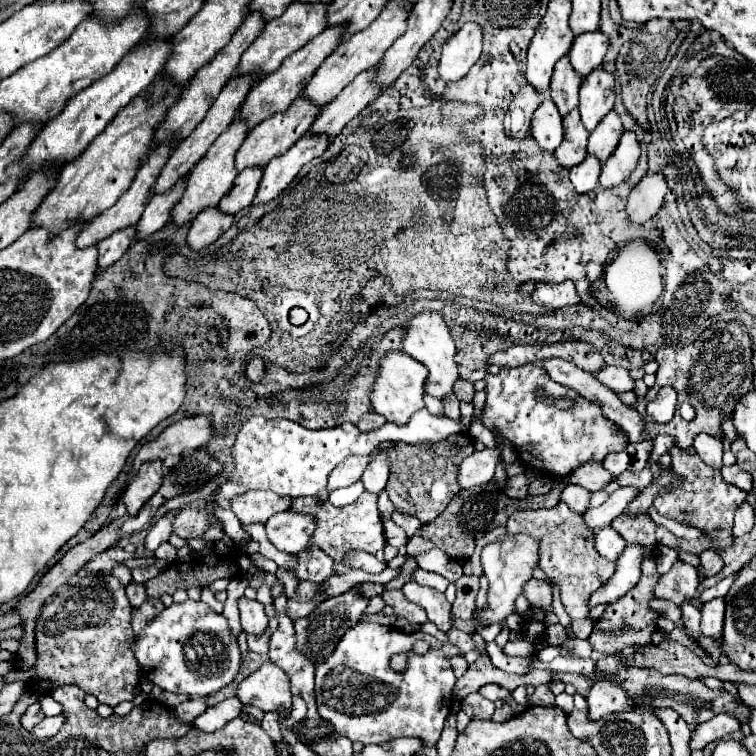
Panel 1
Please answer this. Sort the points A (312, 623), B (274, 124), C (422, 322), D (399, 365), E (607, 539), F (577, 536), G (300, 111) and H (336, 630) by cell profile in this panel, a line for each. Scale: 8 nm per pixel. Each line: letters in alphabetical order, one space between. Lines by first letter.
A H
B G
C
D
E
F

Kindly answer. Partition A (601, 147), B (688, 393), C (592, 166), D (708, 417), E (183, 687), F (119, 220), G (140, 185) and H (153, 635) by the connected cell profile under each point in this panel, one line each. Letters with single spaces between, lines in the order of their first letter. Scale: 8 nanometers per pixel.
A
B D
C
E H
F G

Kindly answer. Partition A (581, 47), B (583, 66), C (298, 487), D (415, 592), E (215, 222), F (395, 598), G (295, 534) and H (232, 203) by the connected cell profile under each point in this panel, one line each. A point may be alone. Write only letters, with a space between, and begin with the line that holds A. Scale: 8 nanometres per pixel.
A B
C
D
E
F
G
H

